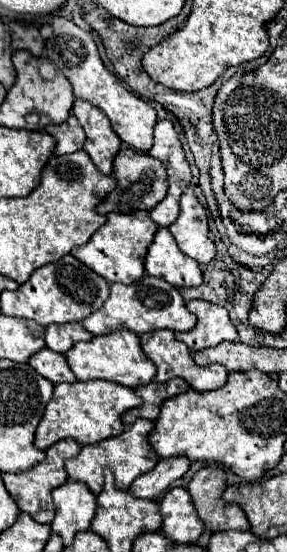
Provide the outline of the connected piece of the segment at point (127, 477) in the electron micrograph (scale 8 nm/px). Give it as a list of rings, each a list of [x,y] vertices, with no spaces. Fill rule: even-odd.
[[[137,419],[133,425],[125,427],[125,431],[121,435],[117,435],[117,437],[103,439],[99,443],[91,443],[91,445],[83,445],[77,457],[65,461],[65,469],[67,469],[69,479],[85,483],[95,495],[99,495],[101,489],[103,489],[103,471],[105,471],[105,467],[111,467],[113,475],[115,475],[117,489],[129,489],[129,485],[139,475],[151,471],[159,461],[157,453],[151,449],[151,445],[147,441],[147,435],[149,435],[151,429],[153,429],[153,421]],[[143,441],[145,441],[145,445],[143,445]]]

